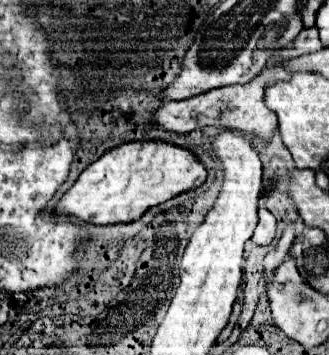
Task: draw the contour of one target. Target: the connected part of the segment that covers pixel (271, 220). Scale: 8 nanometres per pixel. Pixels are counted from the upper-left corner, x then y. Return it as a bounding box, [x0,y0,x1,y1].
[251,208,277,246]

